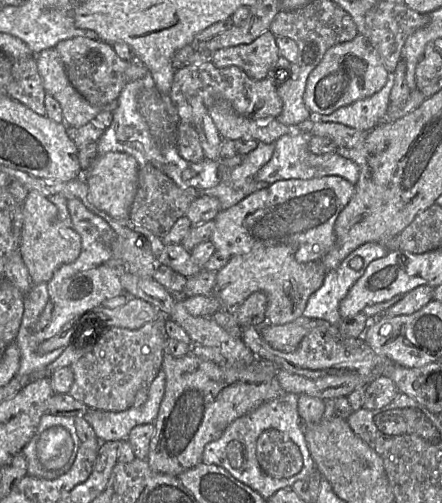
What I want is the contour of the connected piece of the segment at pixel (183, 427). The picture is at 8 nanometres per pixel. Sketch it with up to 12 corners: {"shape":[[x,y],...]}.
{"shape":[[164,348],[147,461],[176,477],[234,420],[287,394],[258,358]]}

